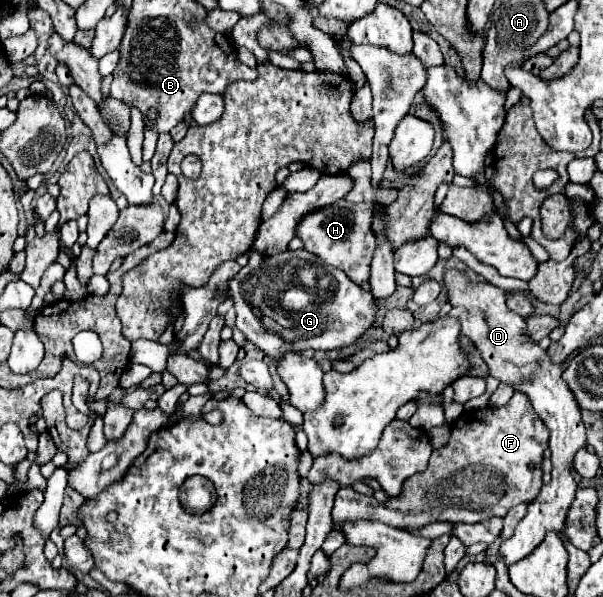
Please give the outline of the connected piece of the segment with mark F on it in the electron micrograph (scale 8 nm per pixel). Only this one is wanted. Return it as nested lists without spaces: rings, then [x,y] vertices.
[[[513,393],[513,397],[503,407],[483,407],[465,411],[451,427],[451,437],[445,447],[435,449],[429,459],[429,467],[423,473],[413,475],[405,481],[405,489],[401,497],[389,499],[387,503],[377,503],[373,497],[355,493],[351,487],[341,487],[337,491],[337,499],[333,505],[333,521],[357,521],[371,519],[381,521],[391,527],[407,527],[417,529],[431,521],[449,521],[449,523],[479,523],[491,517],[505,517],[505,513],[519,505],[531,503],[541,487],[543,487],[543,451],[549,447],[549,431],[545,423],[529,405],[529,399],[521,393]]]

